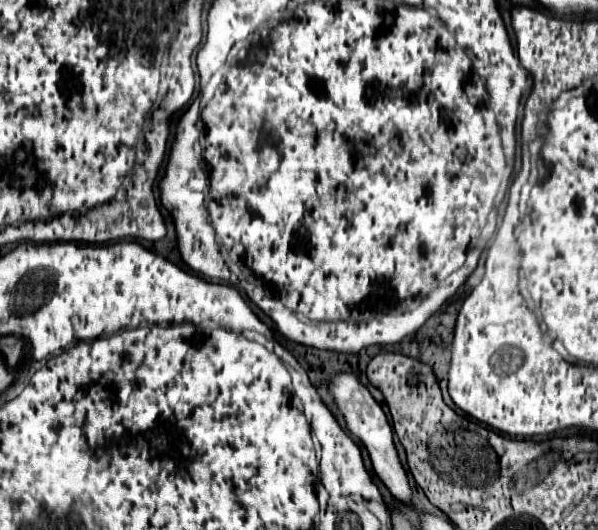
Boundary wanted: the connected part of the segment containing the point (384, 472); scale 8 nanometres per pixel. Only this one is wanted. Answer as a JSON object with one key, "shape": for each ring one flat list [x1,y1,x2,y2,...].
{"shape":[[337,372,337,374,331,374,329,380,327,380,327,388,329,388,329,394,333,396,333,402,335,406,339,408,339,412,343,414,345,418,345,426,347,430,357,436,361,440,361,444,367,448,369,452,369,458,373,462,373,470,375,474,381,478,381,482,389,488,389,492,401,500,401,502,409,502,411,500,411,488,409,488,409,482,407,482,407,476,405,476,405,470,399,462,399,456,397,456,397,450,393,446,393,432,391,432,391,426,387,422,387,416,385,412,381,410,381,406,375,402,375,398,369,394,369,390,359,382,359,378,355,374,349,374,349,372]]}

